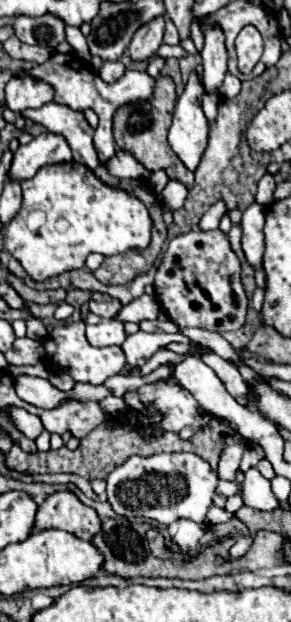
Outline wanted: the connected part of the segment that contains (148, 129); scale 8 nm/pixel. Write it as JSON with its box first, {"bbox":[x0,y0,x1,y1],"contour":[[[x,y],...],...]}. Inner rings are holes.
{"bbox":[114,76,194,190],"contour":[[[160,76],[156,80],[154,96],[148,102],[126,104],[126,106],[118,108],[118,112],[114,116],[114,140],[116,140],[120,150],[130,152],[150,172],[164,170],[170,180],[178,180],[178,182],[182,182],[190,190],[192,184],[194,184],[194,174],[178,160],[178,156],[172,152],[172,148],[170,148],[170,144],[166,140],[168,128],[172,124],[174,108],[176,108],[174,82],[168,76]]]}

